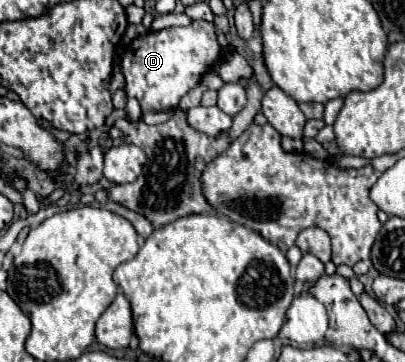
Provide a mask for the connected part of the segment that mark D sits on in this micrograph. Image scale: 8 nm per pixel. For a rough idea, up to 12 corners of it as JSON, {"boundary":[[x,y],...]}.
{"boundary":[[215,25],[149,31],[121,57],[127,97],[171,111],[221,59]]}

